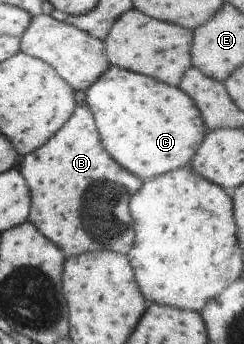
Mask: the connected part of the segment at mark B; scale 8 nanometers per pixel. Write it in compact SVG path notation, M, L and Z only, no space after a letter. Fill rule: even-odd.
M76 105L73 116L65 122L65 126L43 143L41 148L29 152L18 162L21 176L25 178L31 198L31 208L28 221L48 238L55 246L58 246L66 257L79 256L85 252L102 250L115 250L127 254L133 244L133 218L129 216L127 202L129 198L141 188L141 180L121 166L105 152L101 146L94 118L88 107ZM107 190L109 190L109 224L107 224ZM123 200L123 208L117 210L117 204Z

